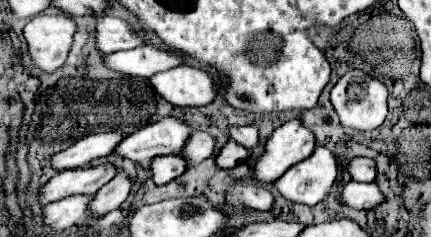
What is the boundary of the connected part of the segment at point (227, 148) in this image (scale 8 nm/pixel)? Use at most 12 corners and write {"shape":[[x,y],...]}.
{"shape":[[230,141],[216,157],[220,167],[230,169],[246,163],[252,155],[244,145]]}

